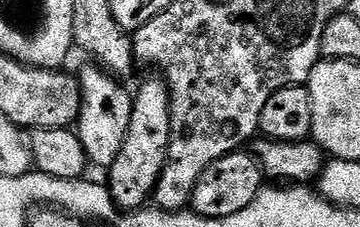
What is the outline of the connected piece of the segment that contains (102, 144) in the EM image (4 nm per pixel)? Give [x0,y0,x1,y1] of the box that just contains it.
[75,66,134,169]

